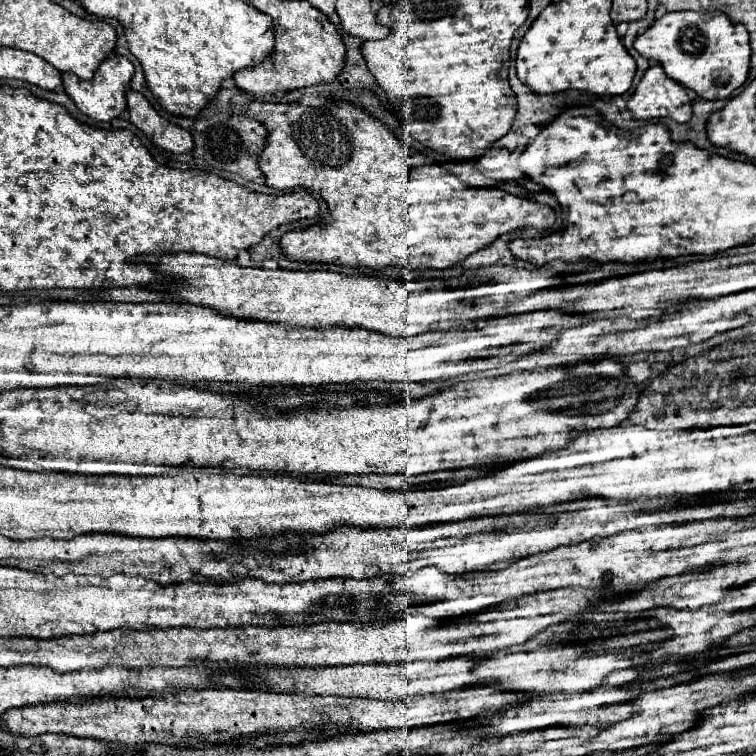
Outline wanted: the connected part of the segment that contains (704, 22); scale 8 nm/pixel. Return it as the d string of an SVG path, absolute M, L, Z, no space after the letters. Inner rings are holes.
M666 12L644 34L634 40L634 48L648 60L662 64L668 78L694 90L702 100L724 100L738 90L750 70L750 40L742 24L732 24L722 12ZM726 70L730 80L716 86L716 74Z

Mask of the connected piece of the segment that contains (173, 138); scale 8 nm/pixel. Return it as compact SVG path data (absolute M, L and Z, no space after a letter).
M128 90L126 100L128 100L130 122L136 128L140 128L156 146L160 146L168 152L174 152L174 154L182 154L182 152L192 150L194 142L192 142L190 132L162 120L140 92Z

